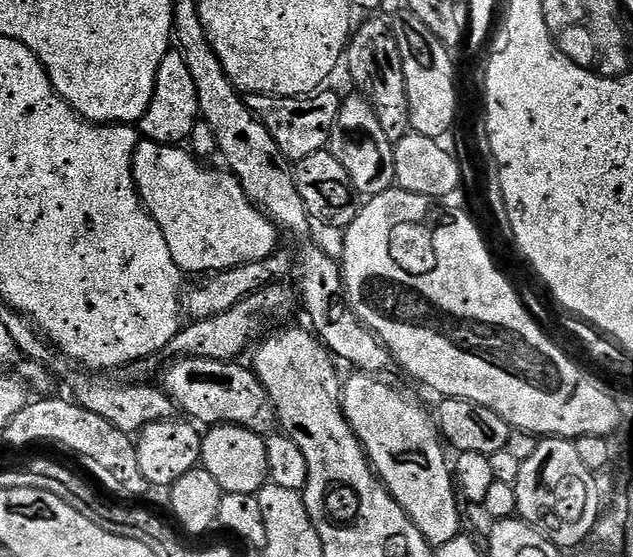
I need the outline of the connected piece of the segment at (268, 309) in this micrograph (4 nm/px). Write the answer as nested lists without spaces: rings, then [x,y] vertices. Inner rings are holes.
[[[271,285],[265,290],[260,290],[246,299],[240,300],[234,308],[220,313],[219,316],[187,322],[182,330],[176,333],[176,337],[172,337],[165,354],[170,355],[171,360],[186,358],[214,359],[216,362],[237,360],[239,358],[237,355],[246,346],[249,348],[255,342],[254,334],[261,329],[266,315],[278,319],[281,315],[293,313],[294,303],[296,307],[296,295],[293,290],[290,292],[284,286],[286,285]]]

